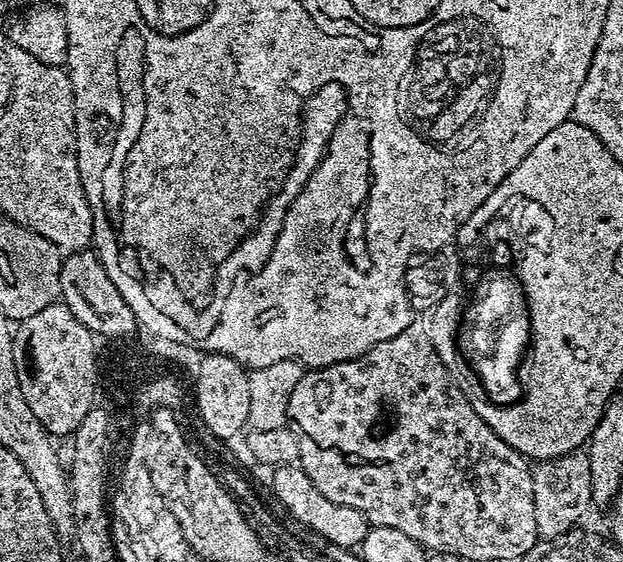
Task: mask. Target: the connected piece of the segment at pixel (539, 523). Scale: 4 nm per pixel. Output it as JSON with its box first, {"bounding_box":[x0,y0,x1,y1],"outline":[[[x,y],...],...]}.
{"bounding_box":[532,449,591,539],"outline":[[[578,449],[554,459],[540,460],[532,468],[535,525],[542,539],[559,537],[576,528],[577,518],[590,506],[591,467],[587,465],[584,450]]]}

